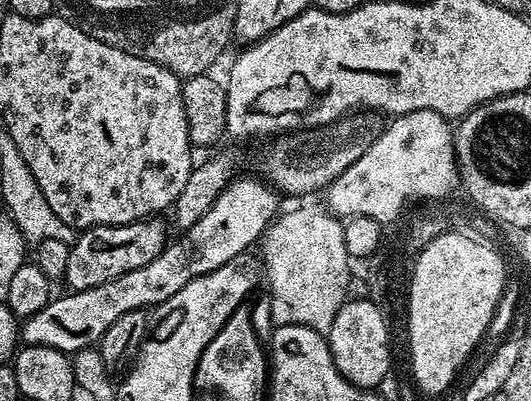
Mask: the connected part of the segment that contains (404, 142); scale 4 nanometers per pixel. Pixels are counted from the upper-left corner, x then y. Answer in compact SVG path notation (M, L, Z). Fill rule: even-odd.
M420 109L403 113L392 118L390 125L386 124L381 132L374 137L371 147L343 171L327 190L329 196L328 208L338 218L370 217L382 223L393 221L401 213L401 208L412 197L445 197L453 188L458 188L459 174L457 172L457 155L455 152L455 129L443 115L435 111Z

